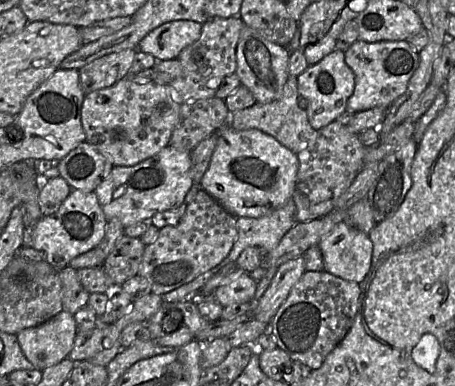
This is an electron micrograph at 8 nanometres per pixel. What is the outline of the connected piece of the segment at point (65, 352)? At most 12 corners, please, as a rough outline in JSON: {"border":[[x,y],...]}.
{"border":[[62,310],[17,335],[25,357],[44,370],[68,358],[77,335]]}

